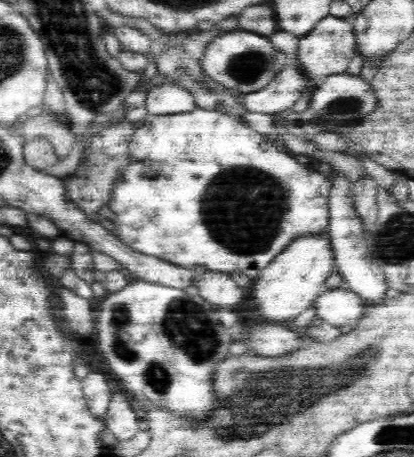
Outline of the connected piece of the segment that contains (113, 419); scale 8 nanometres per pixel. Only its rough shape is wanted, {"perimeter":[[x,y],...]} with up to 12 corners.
{"perimeter":[[126,393],[112,395],[103,417],[108,431],[120,441],[140,431],[140,413]]}

